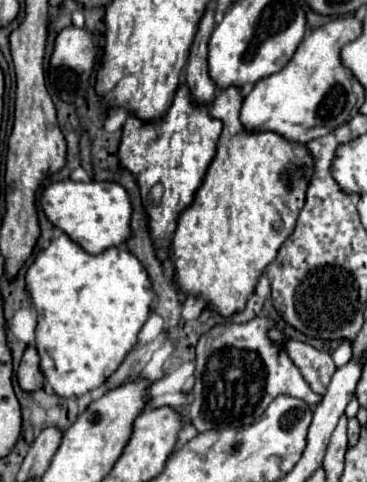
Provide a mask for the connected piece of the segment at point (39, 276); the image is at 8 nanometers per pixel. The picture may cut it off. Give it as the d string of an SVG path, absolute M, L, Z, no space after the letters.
M67 235L53 239L51 245L35 257L27 269L25 281L33 307L37 309L35 343L41 355L41 371L59 397L81 397L101 387L107 377L117 371L127 353L135 347L139 331L151 315L151 303L155 297L145 267L129 249L115 247L107 249L103 255L89 255Z

